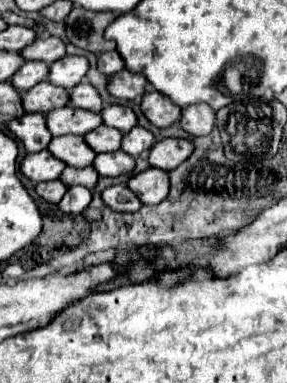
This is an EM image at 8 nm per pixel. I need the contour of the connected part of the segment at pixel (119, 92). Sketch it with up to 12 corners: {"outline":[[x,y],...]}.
{"outline":[[131,70],[111,78],[109,92],[135,100],[147,92],[147,78]]}

